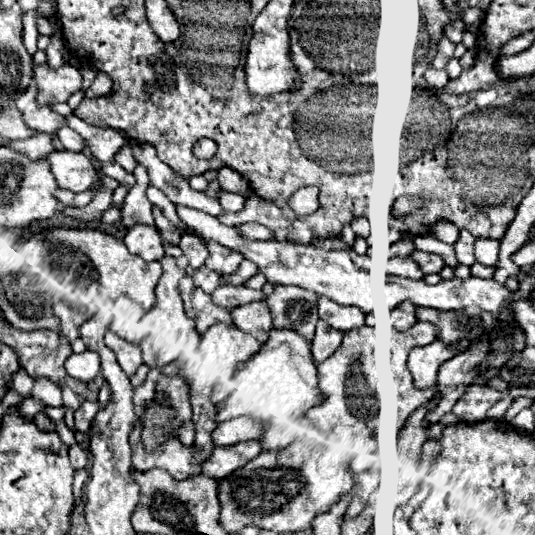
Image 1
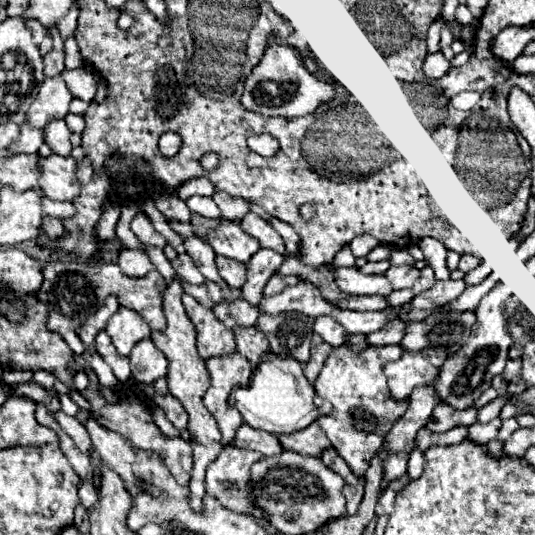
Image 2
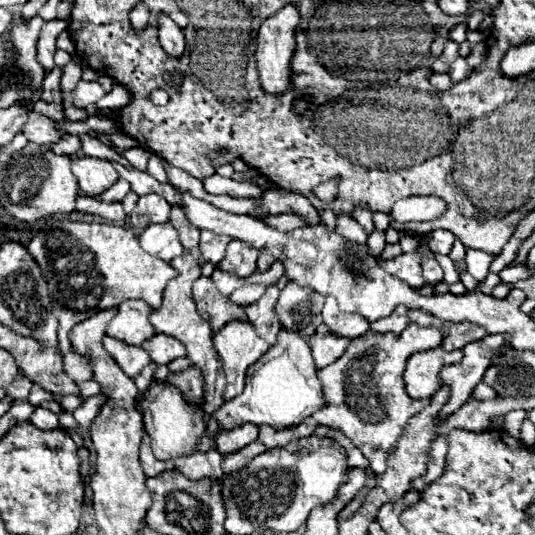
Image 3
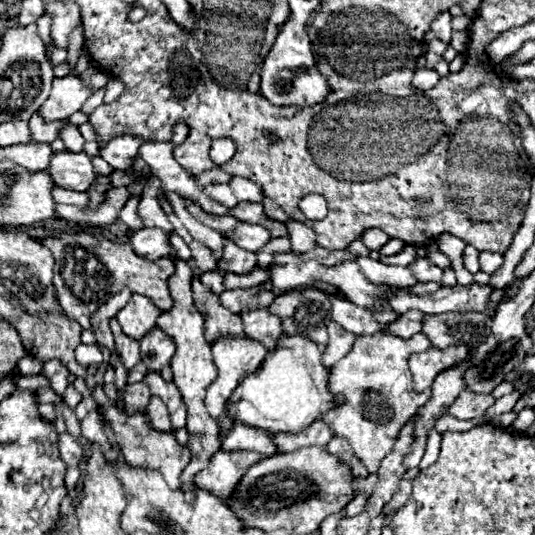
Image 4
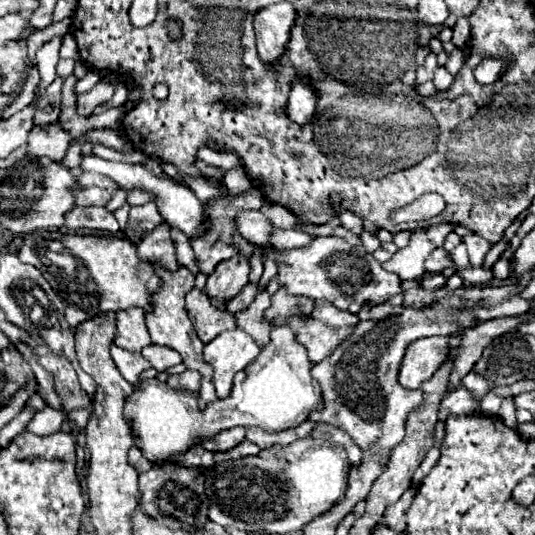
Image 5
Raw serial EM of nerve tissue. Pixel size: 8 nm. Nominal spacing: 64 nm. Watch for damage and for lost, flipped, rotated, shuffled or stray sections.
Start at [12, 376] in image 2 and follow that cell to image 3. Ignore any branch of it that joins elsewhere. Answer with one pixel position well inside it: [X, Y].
[19, 391]

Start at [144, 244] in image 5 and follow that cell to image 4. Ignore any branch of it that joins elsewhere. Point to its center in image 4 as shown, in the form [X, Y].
[152, 244]

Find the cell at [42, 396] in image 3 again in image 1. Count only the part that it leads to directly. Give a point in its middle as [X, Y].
[45, 389]

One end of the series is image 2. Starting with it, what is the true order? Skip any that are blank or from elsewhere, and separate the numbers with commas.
2, 4, 1, 3, 5

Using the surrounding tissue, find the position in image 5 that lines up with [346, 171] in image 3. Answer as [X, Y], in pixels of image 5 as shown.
[339, 188]

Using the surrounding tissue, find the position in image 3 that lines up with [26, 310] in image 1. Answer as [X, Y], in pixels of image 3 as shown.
[21, 311]

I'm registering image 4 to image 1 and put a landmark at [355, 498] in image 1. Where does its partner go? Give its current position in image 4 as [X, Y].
[356, 500]

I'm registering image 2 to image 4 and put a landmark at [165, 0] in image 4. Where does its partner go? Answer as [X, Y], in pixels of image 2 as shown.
[152, 12]

